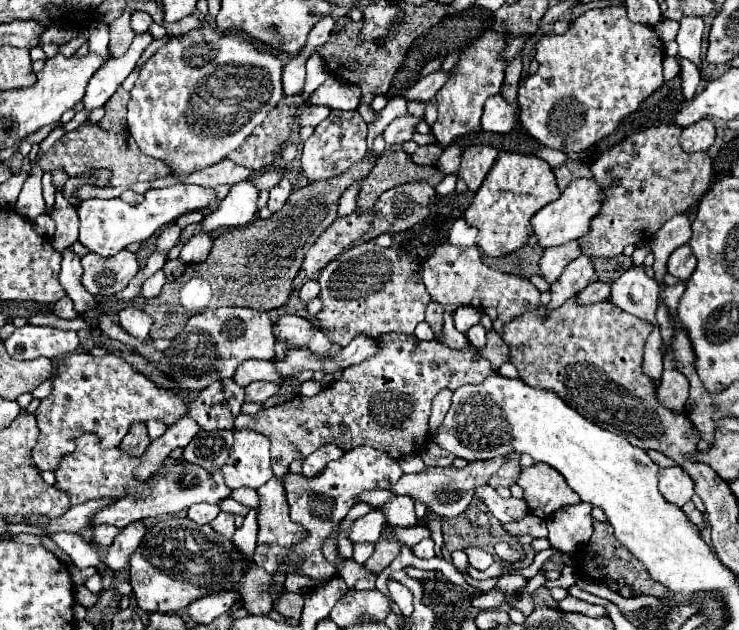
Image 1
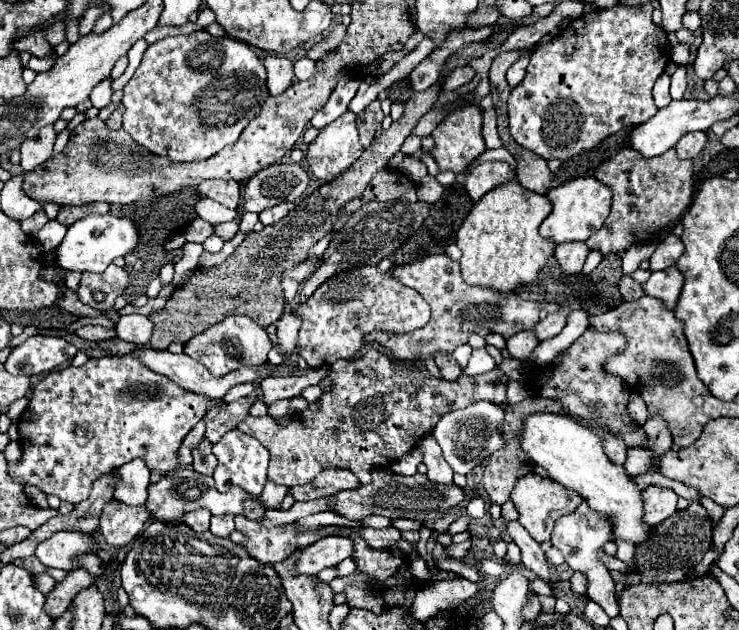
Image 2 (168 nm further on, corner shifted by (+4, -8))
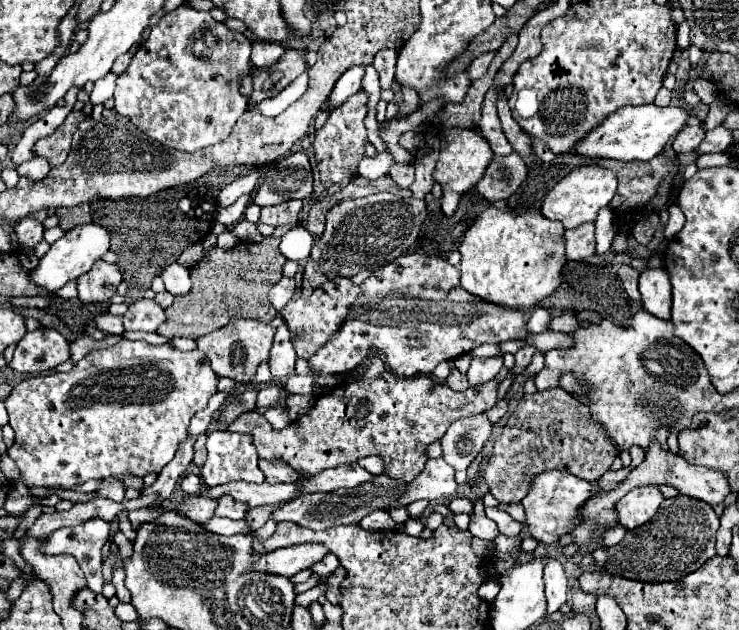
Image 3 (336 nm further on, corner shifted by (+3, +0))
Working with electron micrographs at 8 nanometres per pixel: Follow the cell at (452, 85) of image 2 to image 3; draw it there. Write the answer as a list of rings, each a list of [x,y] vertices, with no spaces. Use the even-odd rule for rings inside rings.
[[[486,52],[486,54],[482,54],[482,56],[478,56],[476,60],[472,60],[472,64],[470,64],[470,68],[466,70],[468,74],[470,74],[470,78],[472,80],[476,80],[476,78],[480,78],[486,70],[488,70],[488,66],[490,66],[490,62],[492,62],[492,58],[494,58],[494,52]]]

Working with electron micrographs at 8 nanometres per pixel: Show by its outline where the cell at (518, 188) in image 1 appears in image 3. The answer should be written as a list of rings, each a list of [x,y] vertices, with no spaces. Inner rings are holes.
[[[490,206],[476,218],[476,222],[464,234],[460,254],[462,254],[460,286],[466,292],[496,306],[506,306],[512,310],[530,310],[538,302],[548,298],[562,282],[560,274],[566,264],[564,226],[544,216],[538,216],[538,212],[534,210],[526,210],[524,214],[514,214],[506,206]]]

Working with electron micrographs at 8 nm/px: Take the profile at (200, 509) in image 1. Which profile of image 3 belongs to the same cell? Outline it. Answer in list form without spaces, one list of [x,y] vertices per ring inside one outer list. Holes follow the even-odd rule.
[[[188,496],[180,504],[178,512],[182,512],[182,516],[190,518],[192,522],[206,522],[208,518],[214,516],[216,504],[218,500],[212,500],[208,496]]]

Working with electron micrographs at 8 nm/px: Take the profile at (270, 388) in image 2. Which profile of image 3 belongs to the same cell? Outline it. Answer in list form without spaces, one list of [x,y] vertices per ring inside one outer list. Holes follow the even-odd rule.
[[[422,254],[400,256],[398,260],[372,272],[372,276],[360,284],[360,294],[358,300],[354,300],[352,310],[354,312],[348,312],[346,324],[342,324],[342,328],[308,360],[314,374],[328,376],[328,374],[350,372],[358,368],[366,360],[366,356],[374,350],[378,350],[378,354],[384,356],[384,362],[390,368],[390,372],[398,376],[430,374],[436,368],[436,364],[458,358],[480,344],[486,342],[500,344],[506,340],[524,338],[526,322],[530,318],[530,312],[486,304],[484,300],[468,294],[460,286],[458,270],[450,262]]]

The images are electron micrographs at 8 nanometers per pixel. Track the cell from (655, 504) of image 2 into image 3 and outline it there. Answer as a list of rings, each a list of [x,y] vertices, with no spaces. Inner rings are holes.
[[[640,486],[630,490],[622,500],[616,504],[618,512],[618,524],[634,530],[636,526],[646,524],[658,510],[658,504],[662,502],[662,494],[656,486]]]

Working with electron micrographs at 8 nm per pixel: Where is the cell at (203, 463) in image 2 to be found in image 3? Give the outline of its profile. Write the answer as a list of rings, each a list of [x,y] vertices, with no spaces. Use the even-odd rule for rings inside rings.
[[[202,434],[202,436],[198,436],[198,440],[196,440],[196,444],[194,444],[194,464],[196,466],[202,466],[204,462],[206,462],[206,448],[204,448],[204,444],[206,444],[206,434]]]

